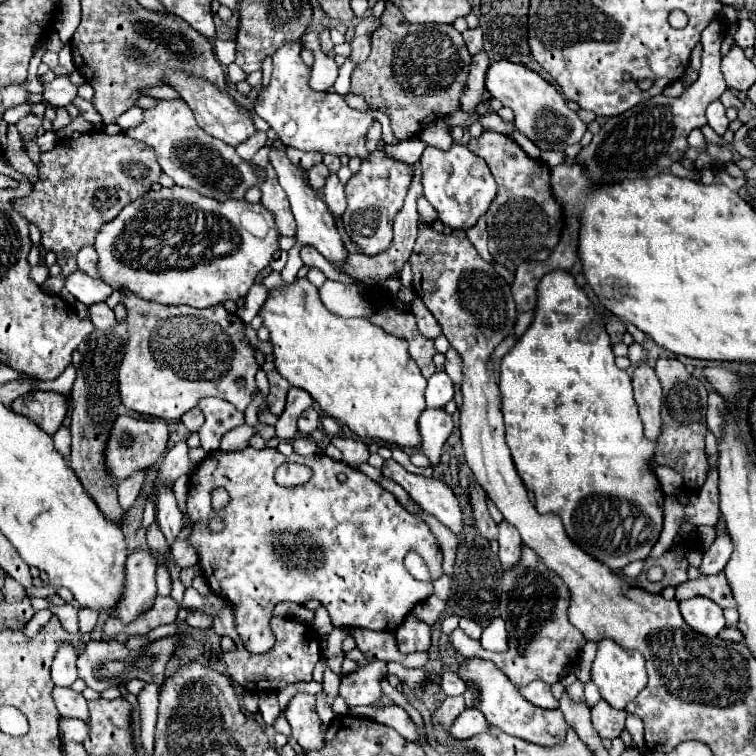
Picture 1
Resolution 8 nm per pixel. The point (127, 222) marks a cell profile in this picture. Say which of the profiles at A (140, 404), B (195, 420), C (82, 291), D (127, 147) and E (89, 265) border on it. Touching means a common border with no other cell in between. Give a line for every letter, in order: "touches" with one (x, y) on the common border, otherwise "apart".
A: touches (169, 305)
B: apart
C: touches (106, 283)
D: touches (118, 214)
E: touches (97, 260)

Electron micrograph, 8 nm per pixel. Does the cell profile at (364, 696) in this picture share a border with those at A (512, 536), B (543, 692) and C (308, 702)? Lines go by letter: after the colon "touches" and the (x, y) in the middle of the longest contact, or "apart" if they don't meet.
A: apart
B: apart
C: apart

